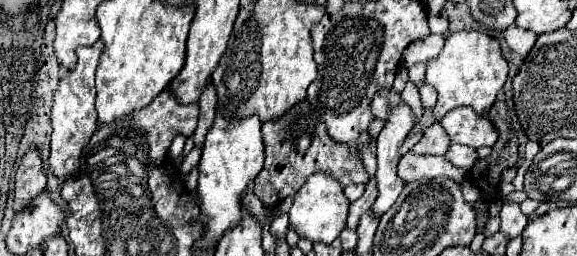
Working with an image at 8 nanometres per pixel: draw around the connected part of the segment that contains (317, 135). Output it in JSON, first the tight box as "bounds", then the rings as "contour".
{"bounds":[256,102,368,208],"contour":[[[308,102],[296,104],[284,118],[278,118],[276,122],[266,122],[262,126],[262,140],[264,140],[264,168],[256,176],[256,196],[268,206],[276,208],[284,198],[294,196],[298,188],[316,172],[330,174],[336,178],[344,188],[348,184],[366,184],[368,174],[362,166],[362,160],[352,160],[348,146],[334,142],[324,122],[318,118],[318,114],[308,106]]]}

